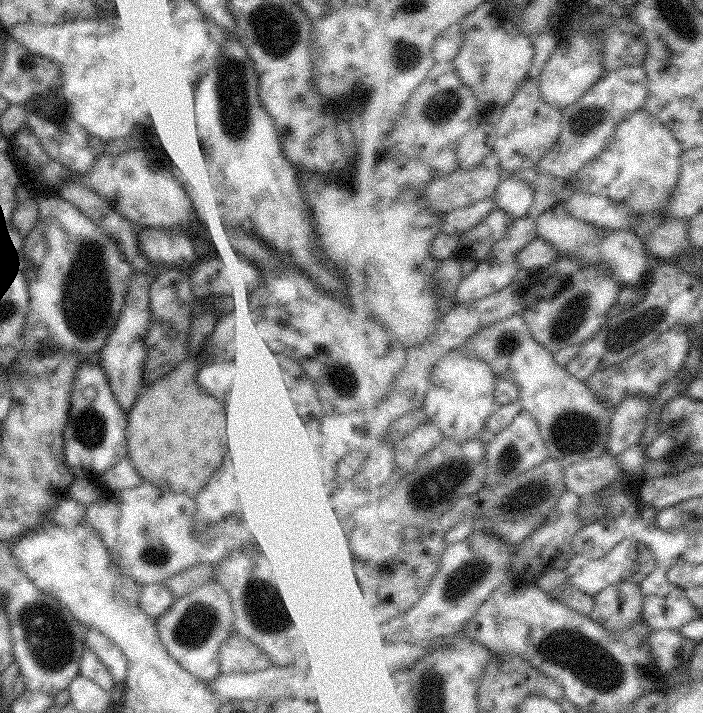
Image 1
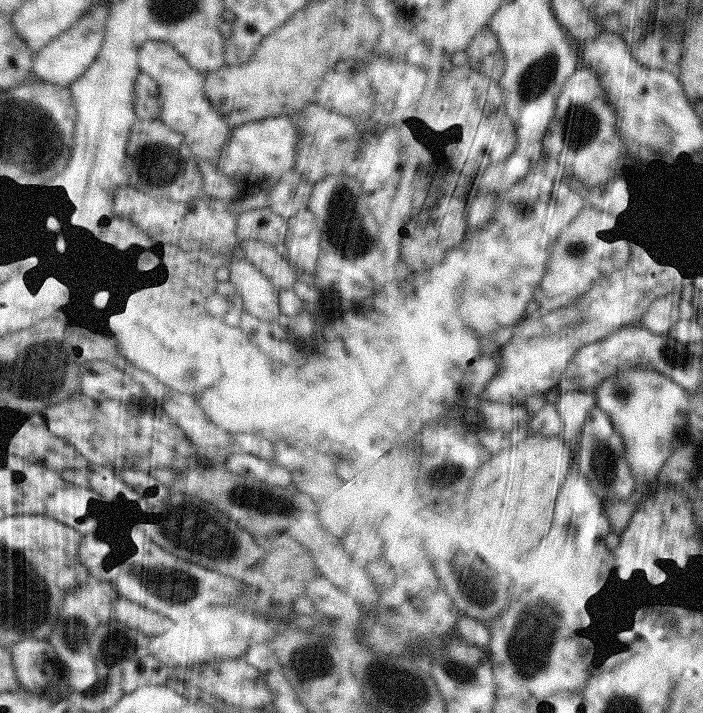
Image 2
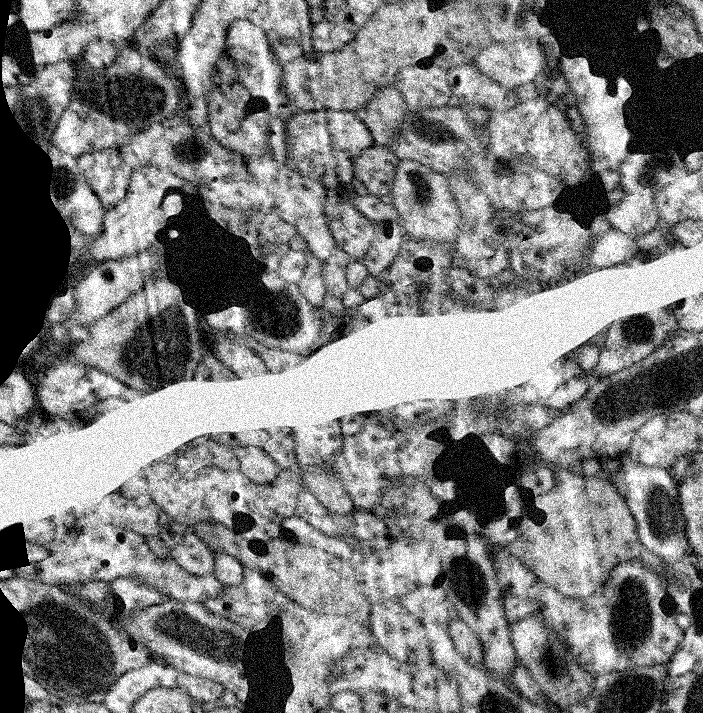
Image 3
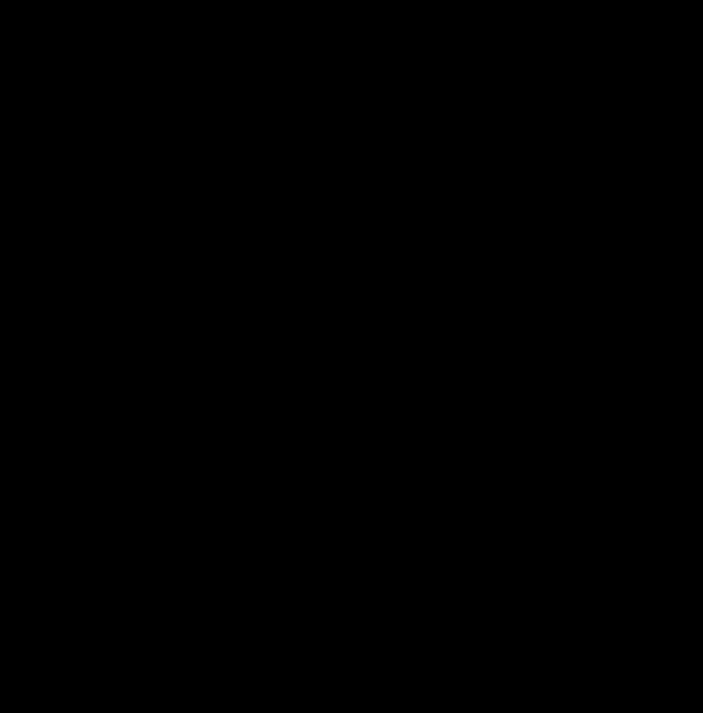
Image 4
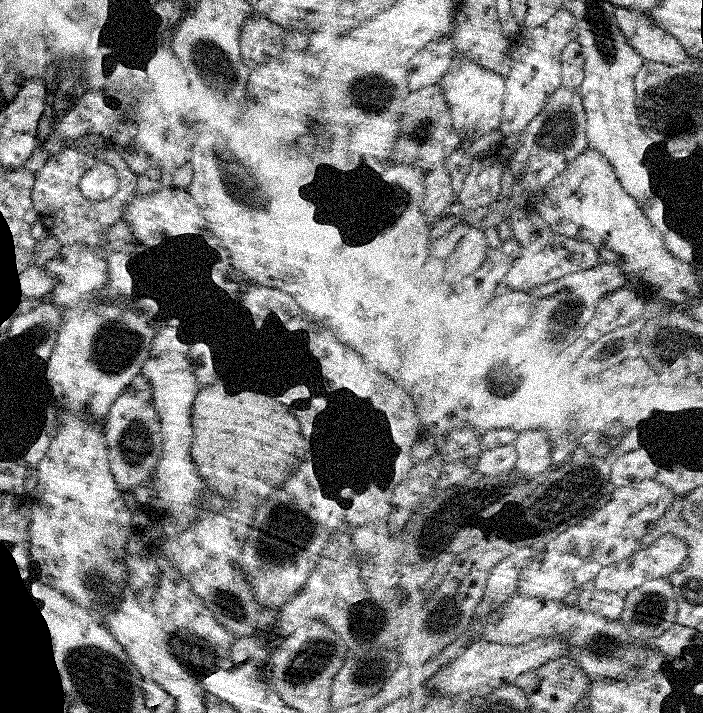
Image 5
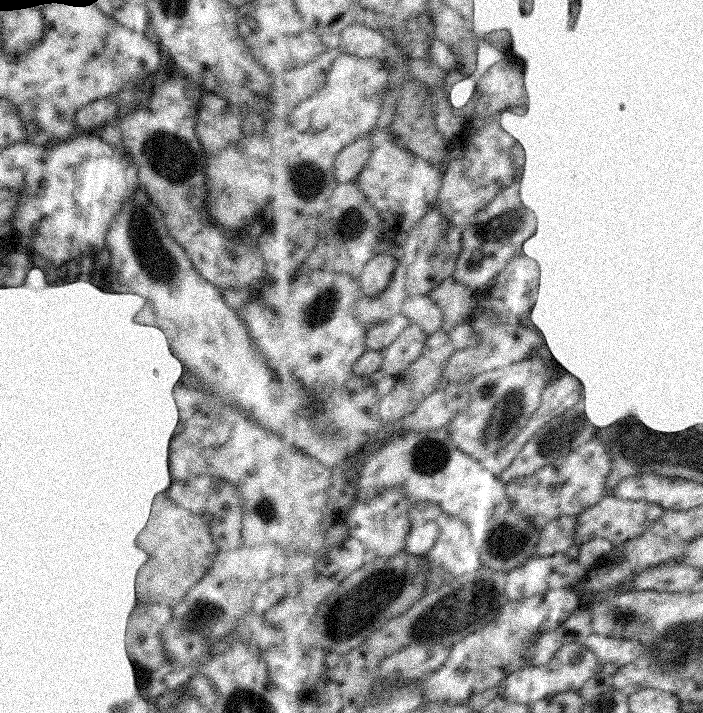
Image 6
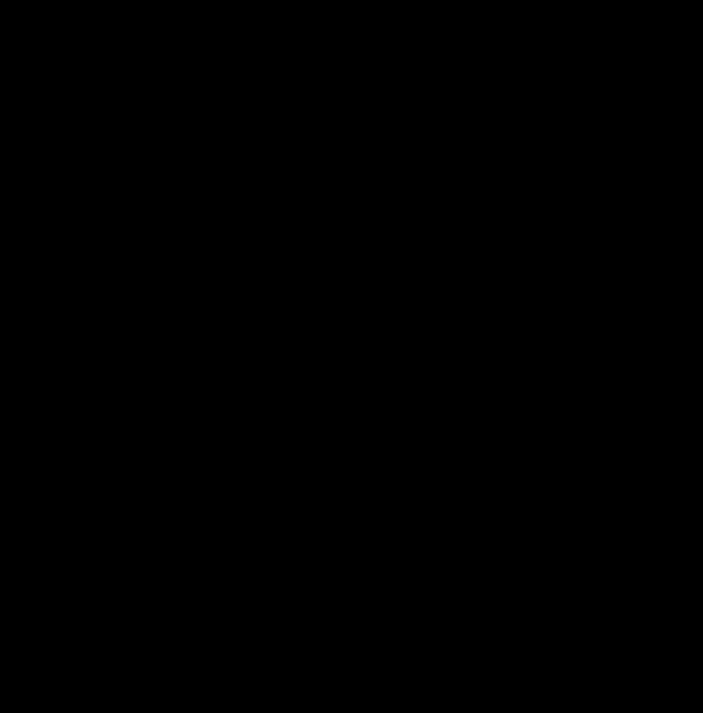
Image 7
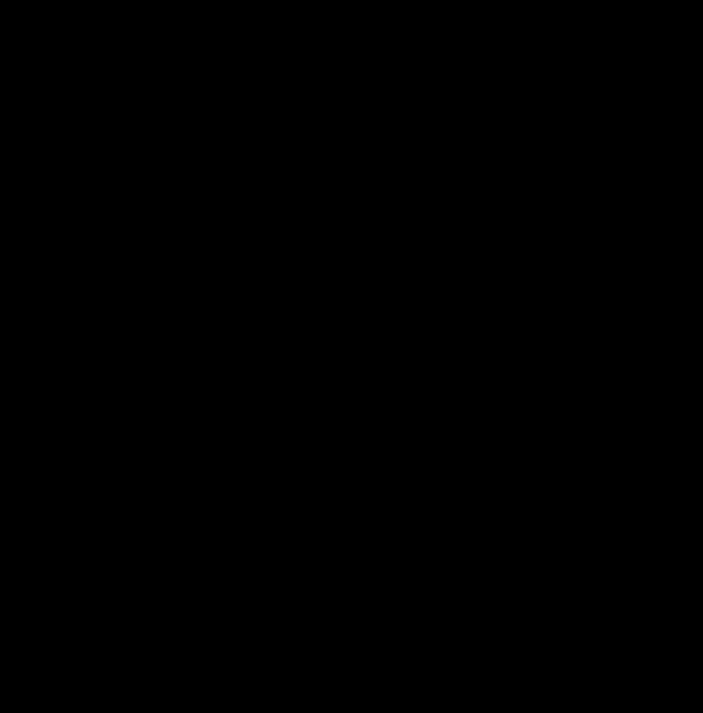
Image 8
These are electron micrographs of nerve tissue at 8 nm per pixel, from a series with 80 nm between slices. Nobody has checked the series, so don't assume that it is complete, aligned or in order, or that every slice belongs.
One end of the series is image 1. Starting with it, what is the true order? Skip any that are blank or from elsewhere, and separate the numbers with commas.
1, 6, 5, 2, 3

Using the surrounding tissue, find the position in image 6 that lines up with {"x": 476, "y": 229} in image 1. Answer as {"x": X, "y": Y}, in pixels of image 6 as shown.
{"x": 389, "y": 348}

